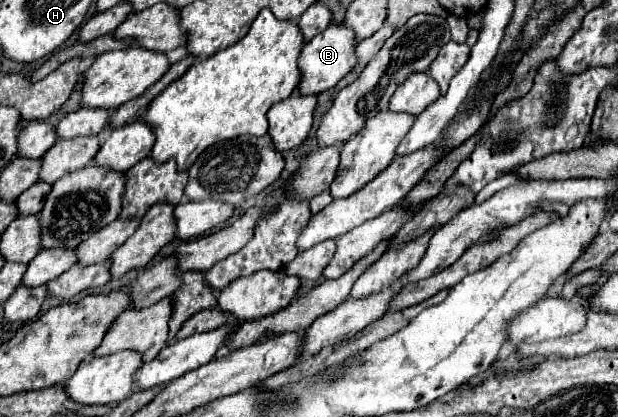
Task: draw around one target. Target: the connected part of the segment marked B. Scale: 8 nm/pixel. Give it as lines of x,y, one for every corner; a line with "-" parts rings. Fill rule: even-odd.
330,25
326,31
318,33
312,41
308,41
298,57
298,69
300,69
300,83
296,87
296,95
318,95
326,89
332,89
354,65
356,65
356,57
354,57
354,47
356,47
356,39
352,29
344,27
344,25

